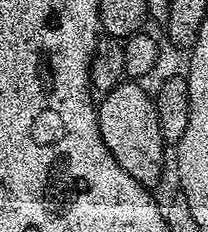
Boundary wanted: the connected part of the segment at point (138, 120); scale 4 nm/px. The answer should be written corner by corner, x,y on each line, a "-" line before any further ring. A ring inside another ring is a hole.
125,81
99,100
96,116
98,129
102,133
102,141
106,149
134,177
134,181
143,187
155,188
155,183
164,175
164,150
166,144
162,137
162,129
158,125
155,98
136,81

